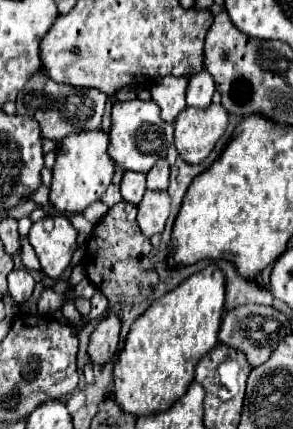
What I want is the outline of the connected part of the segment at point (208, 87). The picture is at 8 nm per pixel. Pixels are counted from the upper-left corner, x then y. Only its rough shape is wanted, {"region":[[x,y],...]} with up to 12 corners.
{"region":[[202,70],[190,76],[186,104],[208,108],[214,78]]}

